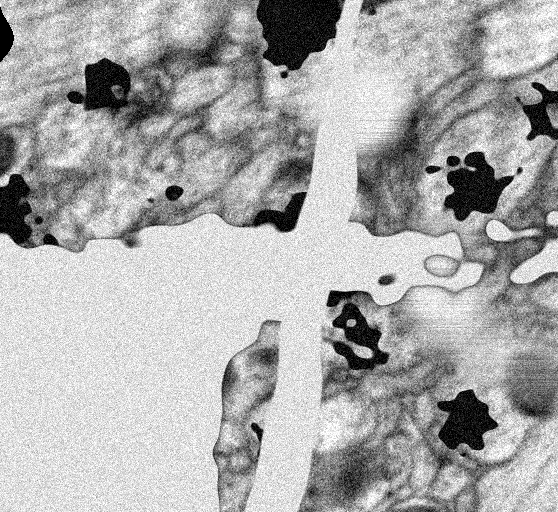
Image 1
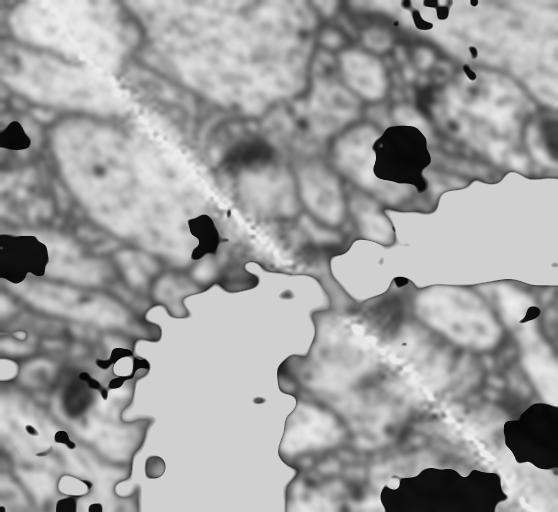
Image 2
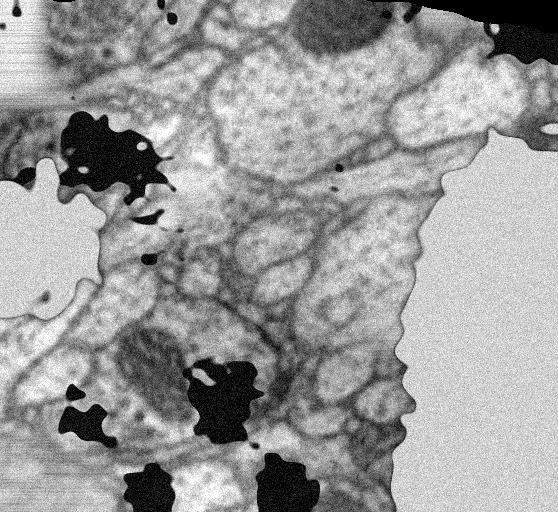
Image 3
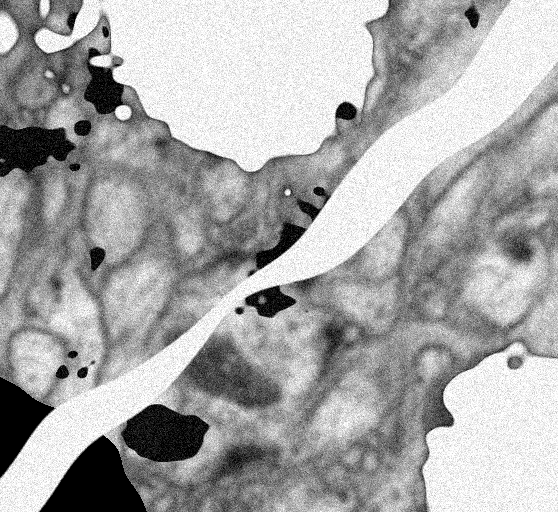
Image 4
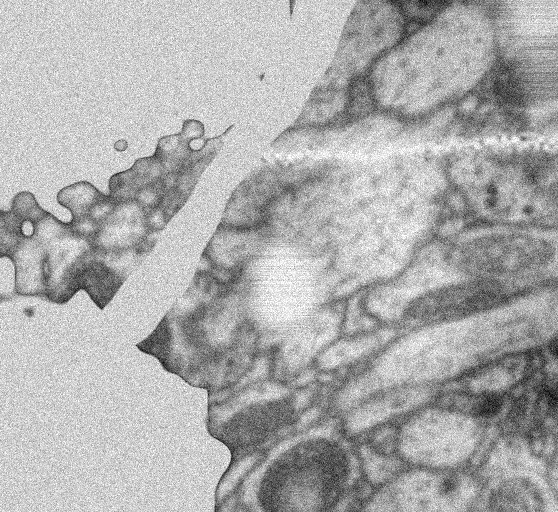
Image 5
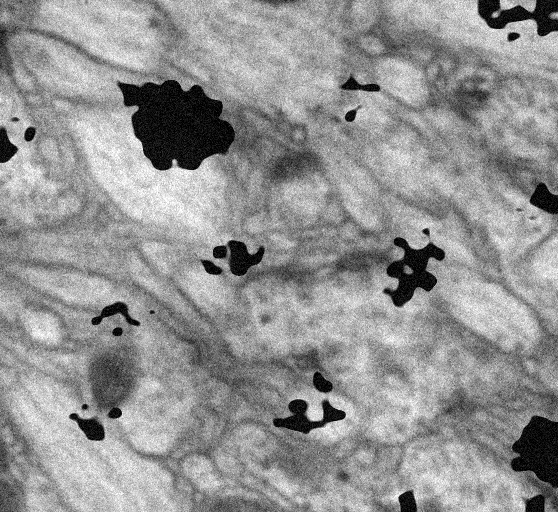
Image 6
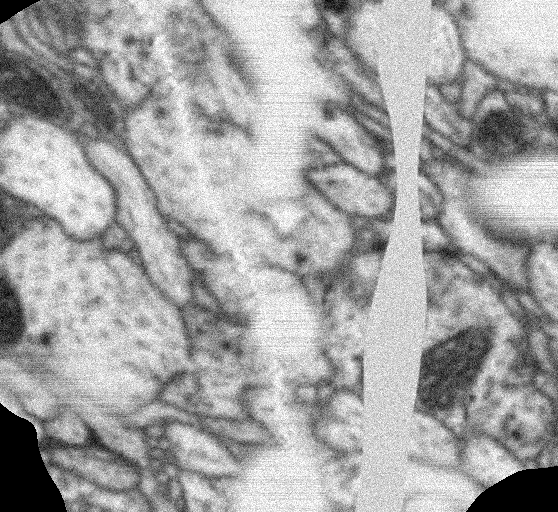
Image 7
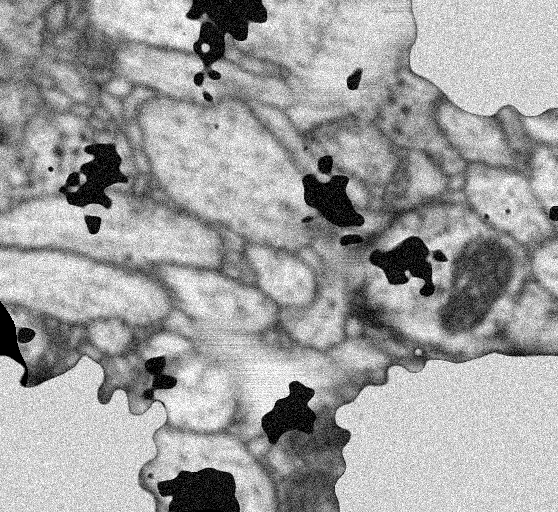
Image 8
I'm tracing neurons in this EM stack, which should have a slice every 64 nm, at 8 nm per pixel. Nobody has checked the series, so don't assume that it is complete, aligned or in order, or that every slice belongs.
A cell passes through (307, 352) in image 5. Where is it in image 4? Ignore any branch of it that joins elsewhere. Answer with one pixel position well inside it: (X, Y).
(381, 249)

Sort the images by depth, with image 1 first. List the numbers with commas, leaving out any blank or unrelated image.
1, 6, 2, 4, 8, 3, 7, 5

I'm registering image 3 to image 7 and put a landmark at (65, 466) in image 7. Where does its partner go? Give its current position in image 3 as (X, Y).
(184, 0)

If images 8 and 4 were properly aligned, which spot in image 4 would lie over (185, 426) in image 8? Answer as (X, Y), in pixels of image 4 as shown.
(535, 299)

